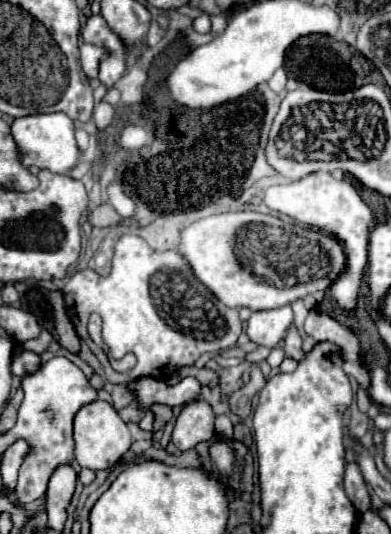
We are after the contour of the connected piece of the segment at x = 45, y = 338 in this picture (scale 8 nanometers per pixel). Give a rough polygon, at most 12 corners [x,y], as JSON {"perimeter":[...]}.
{"perimeter":[[44,329],[38,339],[22,343],[34,353],[44,353],[50,347],[52,333]]}

